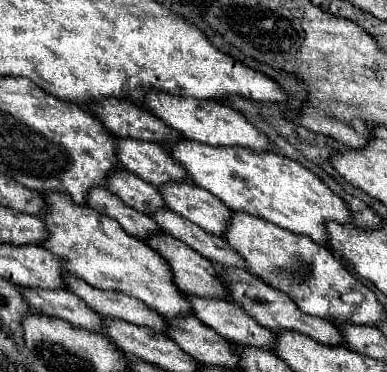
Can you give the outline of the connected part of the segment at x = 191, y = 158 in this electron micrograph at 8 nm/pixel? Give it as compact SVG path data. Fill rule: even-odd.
M184 140L180 142L180 146L166 148L188 170L188 176L196 186L210 190L236 212L248 212L284 230L304 234L326 248L330 248L326 222L352 224L352 210L348 208L348 204L340 196L336 196L312 170L290 158L274 152L252 154L252 150L244 150L240 146L216 148L194 140Z

